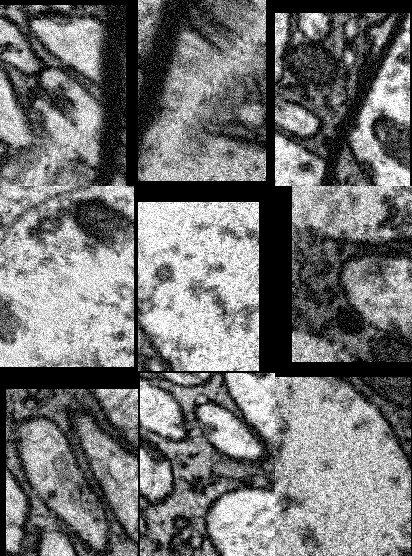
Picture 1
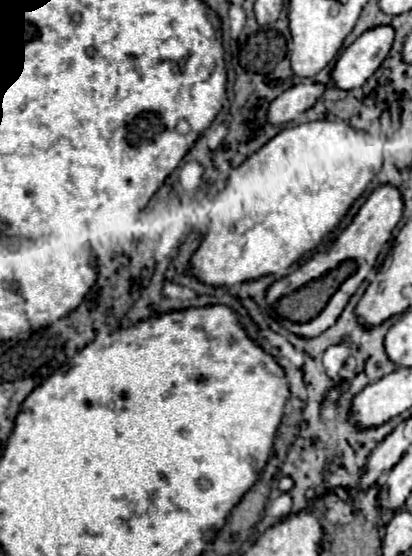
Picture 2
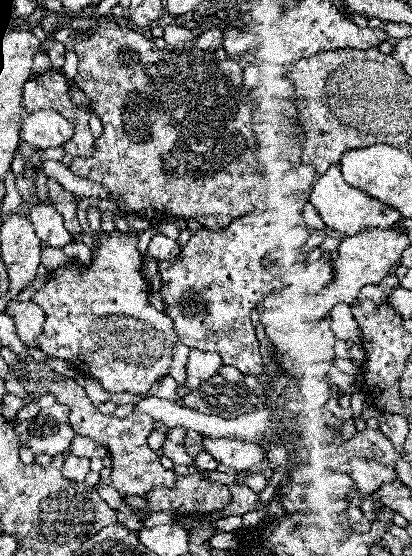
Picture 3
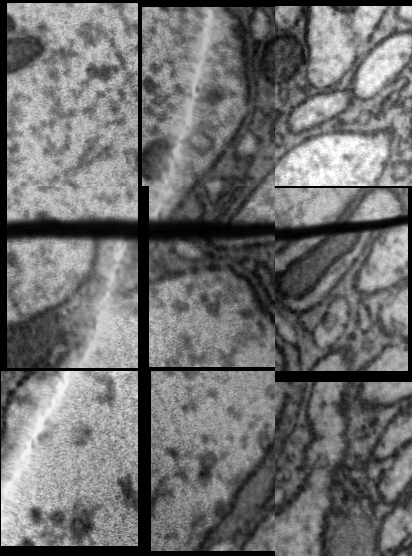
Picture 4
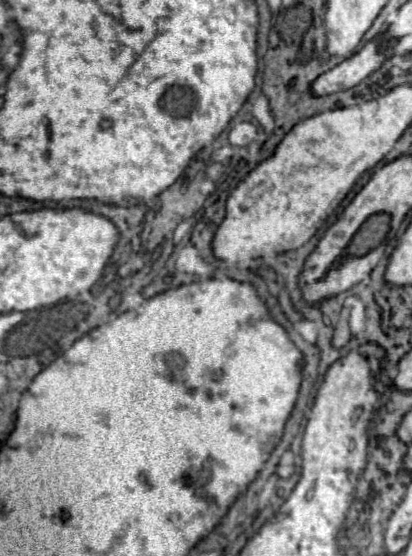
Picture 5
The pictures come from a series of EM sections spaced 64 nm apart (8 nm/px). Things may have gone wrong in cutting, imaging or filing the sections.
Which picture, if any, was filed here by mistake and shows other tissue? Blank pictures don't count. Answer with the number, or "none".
3

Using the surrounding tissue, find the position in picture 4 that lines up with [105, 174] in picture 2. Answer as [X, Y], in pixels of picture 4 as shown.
[120, 205]

